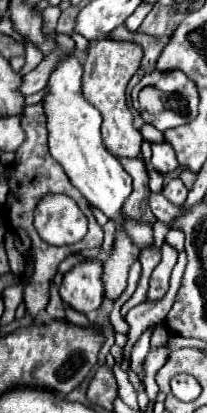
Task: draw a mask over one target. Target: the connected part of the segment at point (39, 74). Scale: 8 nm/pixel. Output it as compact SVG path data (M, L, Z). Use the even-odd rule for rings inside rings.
M58 50L48 56L46 60L42 60L32 72L28 72L24 78L22 78L22 88L18 88L18 92L22 92L22 96L30 96L30 94L36 94L40 92L46 84L48 84L48 76L50 72L54 70L56 62L58 62Z

